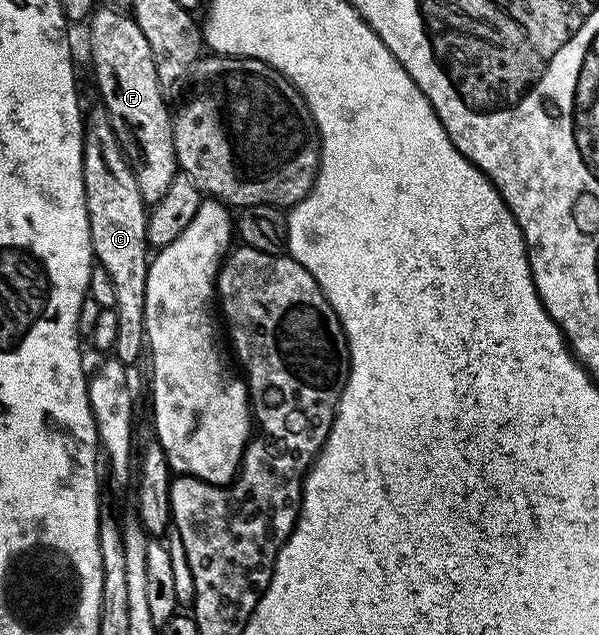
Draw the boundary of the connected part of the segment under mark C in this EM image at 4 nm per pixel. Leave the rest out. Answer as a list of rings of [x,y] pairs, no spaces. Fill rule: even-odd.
[[[96,106],[85,116],[83,137],[83,181],[85,202],[89,214],[91,251],[96,263],[107,271],[115,288],[117,336],[114,357],[128,368],[132,367],[145,348],[144,306],[148,282],[149,245],[147,242],[148,205],[143,203],[137,178],[127,155],[113,134],[107,109]]]

